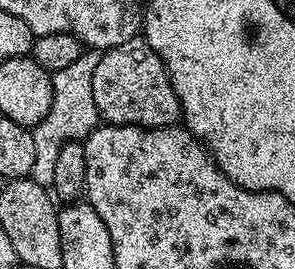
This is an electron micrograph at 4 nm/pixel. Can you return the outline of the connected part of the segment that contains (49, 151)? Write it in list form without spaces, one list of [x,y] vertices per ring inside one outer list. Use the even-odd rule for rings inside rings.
[[[84,50],[80,58],[72,62],[72,66],[53,73],[51,109],[48,110],[47,117],[32,128],[36,144],[36,163],[32,165],[30,176],[37,184],[49,186],[52,182],[60,146],[64,146],[70,140],[85,141],[86,137],[99,127],[100,117],[96,110],[96,102],[92,102],[92,74],[96,71],[96,62],[100,62],[101,57],[101,51]]]

